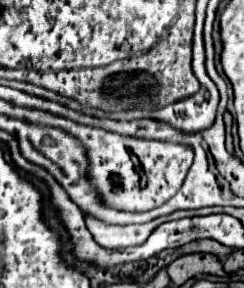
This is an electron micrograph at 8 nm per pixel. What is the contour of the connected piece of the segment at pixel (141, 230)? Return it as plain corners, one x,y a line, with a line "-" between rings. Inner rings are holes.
85,214
85,224
89,228
89,232
93,234
95,242
101,244
103,248
127,248
127,246
137,246
139,242
143,242
143,238
147,238
147,234
151,234
151,230
155,230
157,224
169,222
167,216
159,216
153,222
145,222
145,224
125,224
125,226
115,226
115,224
107,224
91,214

